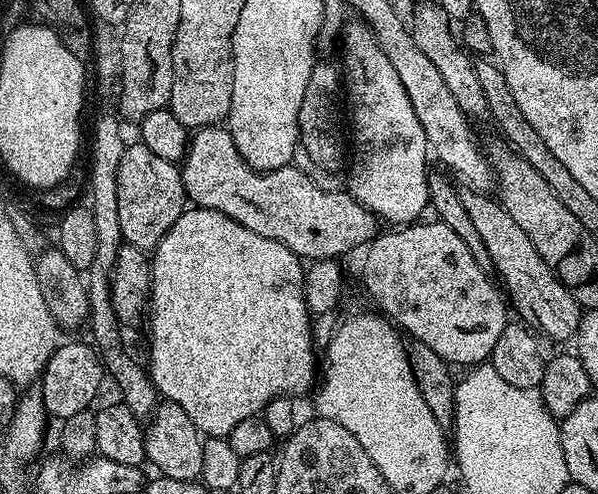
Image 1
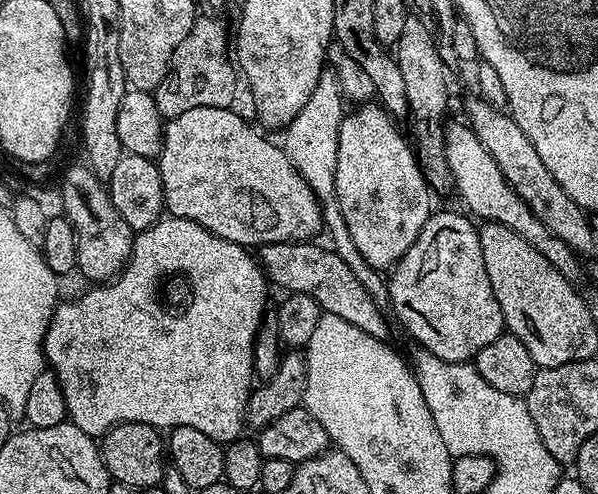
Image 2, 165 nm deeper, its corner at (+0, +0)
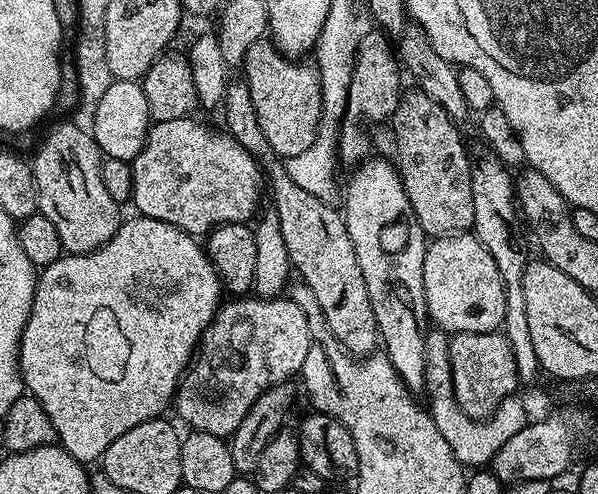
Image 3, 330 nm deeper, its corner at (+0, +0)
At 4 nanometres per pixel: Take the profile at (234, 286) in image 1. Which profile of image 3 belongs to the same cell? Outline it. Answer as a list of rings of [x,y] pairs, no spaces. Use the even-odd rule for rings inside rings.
[[[133,215],[133,220],[125,219],[120,229],[98,250],[86,254],[61,254],[50,266],[46,266],[36,278],[36,289],[30,306],[30,318],[22,330],[20,339],[20,377],[24,379],[27,395],[32,396],[46,410],[50,422],[56,431],[56,439],[61,448],[65,448],[74,459],[81,462],[99,461],[105,450],[114,442],[114,438],[122,438],[126,430],[134,430],[147,420],[163,417],[169,411],[176,395],[176,386],[184,375],[189,364],[198,352],[203,334],[216,316],[216,309],[221,307],[222,285],[216,268],[208,260],[207,251],[197,237],[183,232],[170,222],[158,222],[158,218]]]

